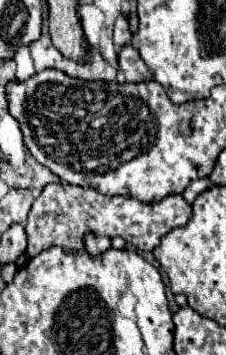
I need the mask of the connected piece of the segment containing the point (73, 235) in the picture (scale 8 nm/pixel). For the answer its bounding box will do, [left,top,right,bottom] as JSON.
[26,184,192,258]

